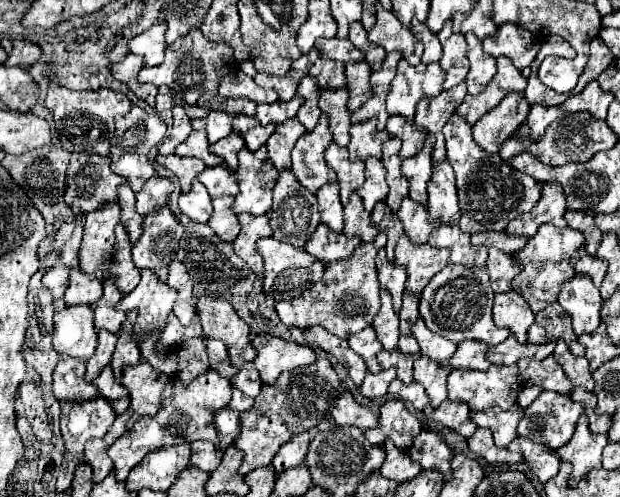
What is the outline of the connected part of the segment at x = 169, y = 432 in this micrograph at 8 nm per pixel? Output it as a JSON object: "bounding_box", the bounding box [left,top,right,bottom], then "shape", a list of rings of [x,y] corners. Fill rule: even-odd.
{"bounding_box":[108,371,232,481],"shape":[[[208,371],[202,377],[190,381],[188,387],[182,387],[180,381],[172,379],[162,393],[162,405],[156,417],[140,417],[130,433],[124,433],[118,441],[108,447],[108,455],[114,463],[114,477],[118,481],[126,481],[130,469],[142,461],[142,457],[150,451],[158,451],[164,445],[178,443],[194,443],[194,441],[216,441],[216,427],[212,427],[214,413],[230,403],[232,387],[226,377],[220,377],[216,371]]]}

